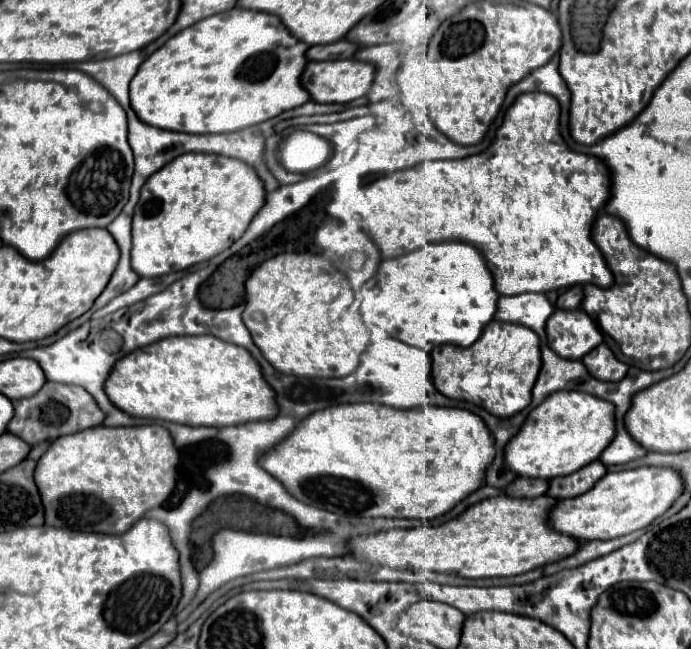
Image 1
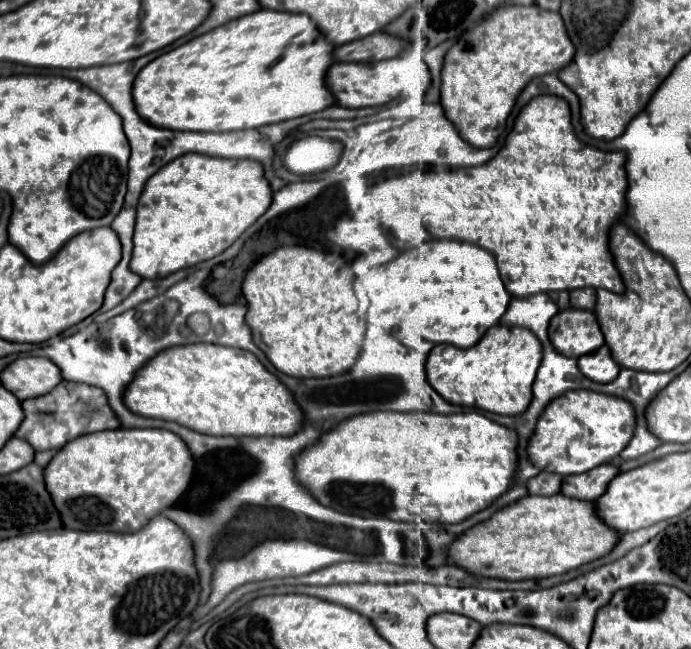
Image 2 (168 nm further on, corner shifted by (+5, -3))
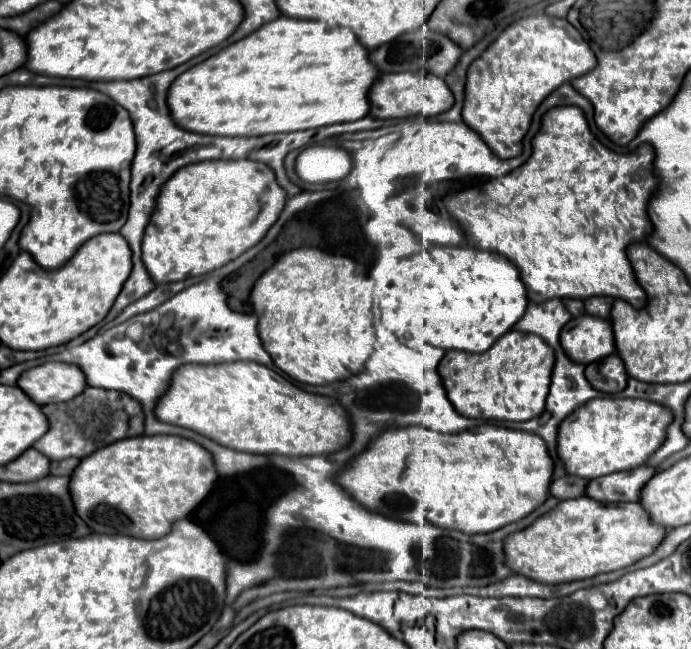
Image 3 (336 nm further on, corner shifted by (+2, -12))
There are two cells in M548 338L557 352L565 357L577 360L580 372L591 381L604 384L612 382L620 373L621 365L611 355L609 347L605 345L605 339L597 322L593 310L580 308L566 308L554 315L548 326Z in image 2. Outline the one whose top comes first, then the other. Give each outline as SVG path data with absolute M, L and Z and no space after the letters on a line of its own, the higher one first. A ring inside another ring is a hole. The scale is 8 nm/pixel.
M566 308L554 315L548 326L548 338L557 352L578 360L605 345L605 339L593 310Z
M602 345L593 353L588 353L577 360L580 372L591 381L604 384L612 382L620 373L621 365L611 355L609 347Z

